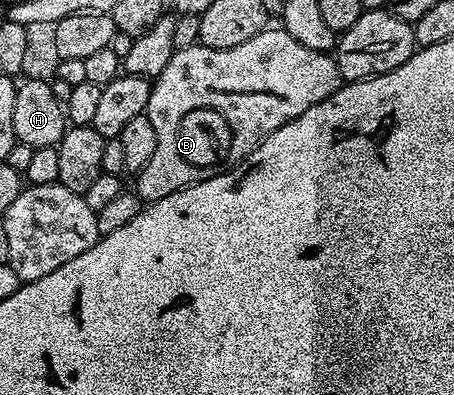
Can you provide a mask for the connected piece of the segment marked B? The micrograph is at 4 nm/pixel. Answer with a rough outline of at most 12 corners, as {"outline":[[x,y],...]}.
{"outline":[[263,30],[152,80],[146,204],[233,170],[343,86]]}

